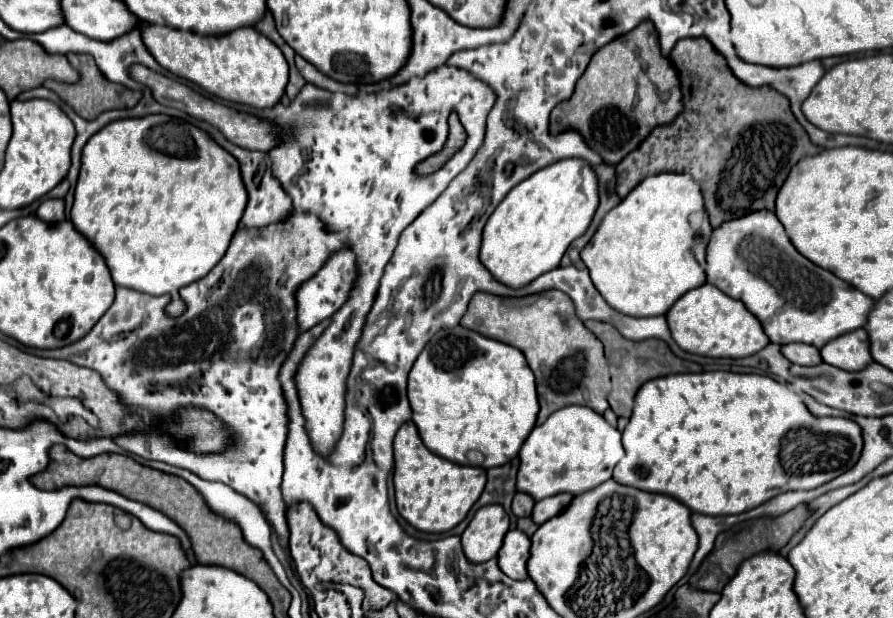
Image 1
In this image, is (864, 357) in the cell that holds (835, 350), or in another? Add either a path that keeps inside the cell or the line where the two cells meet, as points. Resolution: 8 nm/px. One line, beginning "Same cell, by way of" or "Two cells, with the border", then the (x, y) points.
Same cell, by way of (834, 353)

